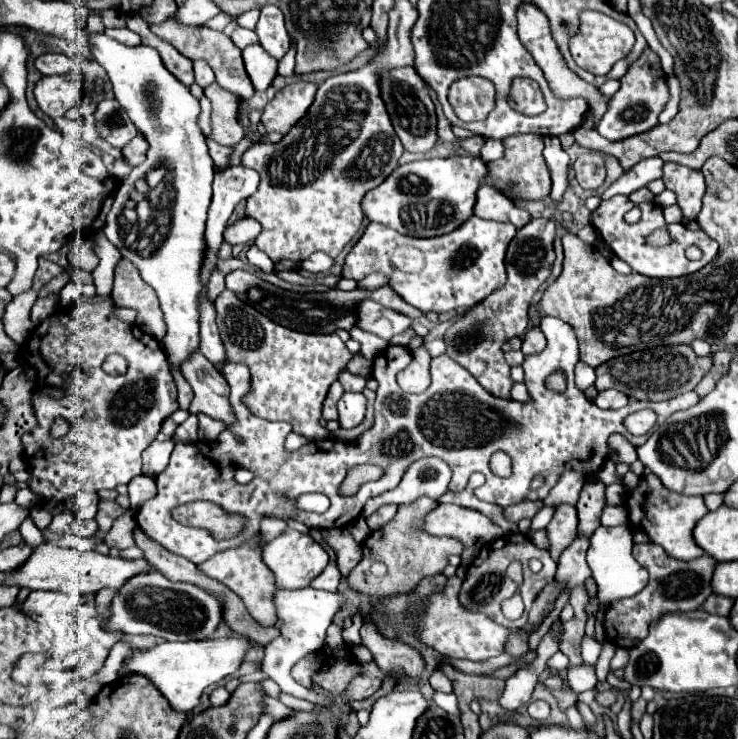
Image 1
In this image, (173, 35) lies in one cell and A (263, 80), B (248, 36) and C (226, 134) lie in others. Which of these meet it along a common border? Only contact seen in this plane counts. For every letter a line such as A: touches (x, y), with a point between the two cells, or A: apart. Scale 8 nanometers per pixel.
A: touches (246, 72)
B: touches (234, 43)
C: touches (228, 90)

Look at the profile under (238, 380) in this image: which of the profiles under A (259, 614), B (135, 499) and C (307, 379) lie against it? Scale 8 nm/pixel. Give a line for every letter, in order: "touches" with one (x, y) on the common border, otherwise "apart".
A: touches (228, 548)
B: touches (151, 497)
C: touches (248, 390)

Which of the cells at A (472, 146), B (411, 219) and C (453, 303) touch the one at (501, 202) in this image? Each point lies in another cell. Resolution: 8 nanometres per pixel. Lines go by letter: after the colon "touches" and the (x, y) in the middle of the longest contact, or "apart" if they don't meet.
A: apart
B: touches (475, 198)
C: touches (495, 220)

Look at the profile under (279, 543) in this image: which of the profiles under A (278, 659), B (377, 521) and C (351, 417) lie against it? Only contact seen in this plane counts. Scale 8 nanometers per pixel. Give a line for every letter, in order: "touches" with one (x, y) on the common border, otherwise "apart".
A: touches (293, 588)
B: apart
C: apart

